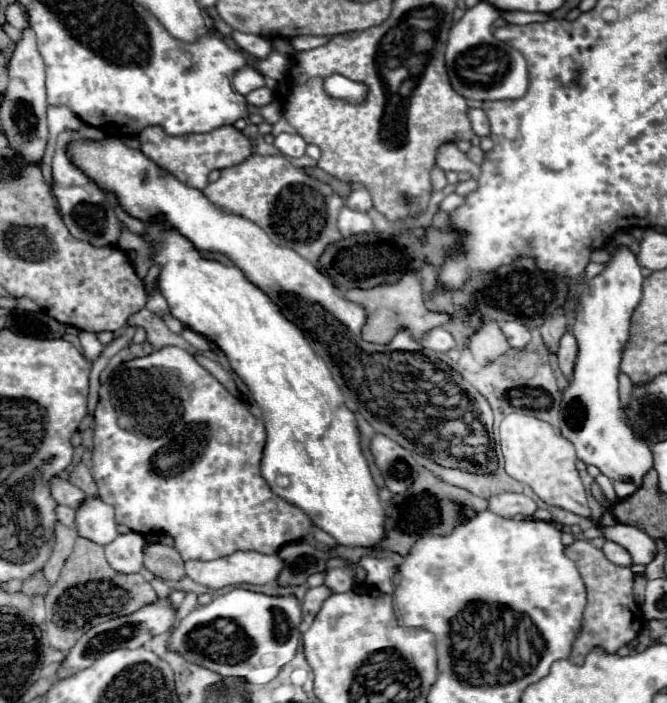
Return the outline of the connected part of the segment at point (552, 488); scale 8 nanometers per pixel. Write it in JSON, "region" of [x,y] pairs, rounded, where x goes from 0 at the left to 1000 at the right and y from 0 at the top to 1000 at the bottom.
{"region":[[[784,589],[757,592],[748,617],[748,634],[757,646],[757,669],[763,677],[793,688],[799,700],[820,717],[883,734],[877,694],[862,666],[865,649],[856,629],[847,629],[847,623],[841,623],[841,617],[826,603]]]}

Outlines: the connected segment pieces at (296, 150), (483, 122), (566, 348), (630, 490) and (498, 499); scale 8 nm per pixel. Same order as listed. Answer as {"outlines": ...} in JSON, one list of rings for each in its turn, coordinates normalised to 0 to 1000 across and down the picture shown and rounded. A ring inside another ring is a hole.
{"outlines":[[[[418,191],[412,196],[412,208],[421,213],[421,219],[439,225],[439,222],[454,222],[460,202],[448,191]]],[[[703,154],[703,171],[706,171],[706,182],[709,182],[709,188],[715,191],[715,193],[733,193],[736,191],[736,182],[733,182],[733,168],[730,168],[730,162],[724,159],[724,156],[718,156],[718,154]]],[[[850,472],[841,481],[841,492],[838,492],[838,523],[847,532],[847,538],[856,543],[859,541],[859,526],[862,526],[862,515],[865,515],[865,484],[856,472]]],[[[922,686],[922,700],[925,700],[928,711],[943,708],[946,703],[952,703],[952,697],[955,697],[955,691],[946,686]]],[[[745,703],[733,711],[733,725],[754,737],[769,737],[772,731],[796,737],[805,728],[805,717],[787,703]]]]}

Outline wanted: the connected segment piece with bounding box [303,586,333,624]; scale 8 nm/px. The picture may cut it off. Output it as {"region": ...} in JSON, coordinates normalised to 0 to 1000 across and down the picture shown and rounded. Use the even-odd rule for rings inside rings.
{"region":[[[475,834],[475,836],[463,836],[457,851],[454,851],[454,885],[466,888],[475,876],[475,871],[481,868],[484,856],[496,848],[499,842],[490,834]]]}

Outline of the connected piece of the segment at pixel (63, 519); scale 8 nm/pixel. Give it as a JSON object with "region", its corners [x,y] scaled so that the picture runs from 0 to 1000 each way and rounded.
{"region":[[[85,720],[85,740],[103,751],[112,748],[112,725],[103,720]]]}

